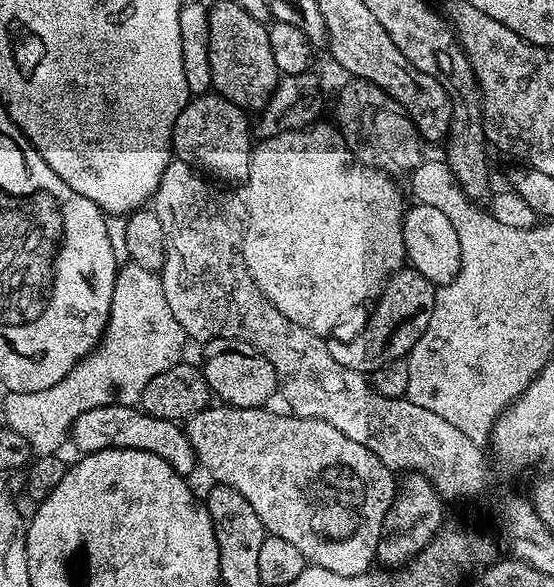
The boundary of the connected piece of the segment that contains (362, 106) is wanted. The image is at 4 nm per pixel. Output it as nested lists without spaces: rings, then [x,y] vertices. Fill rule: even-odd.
[[[353,78],[340,90],[335,122],[354,159],[378,173],[409,174],[424,159],[425,144],[414,122],[393,97],[369,81]]]

